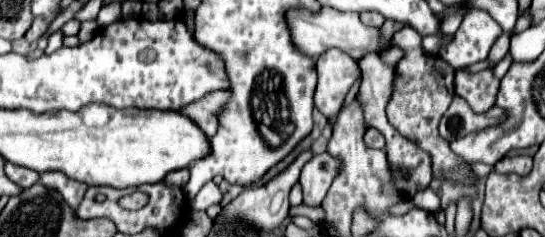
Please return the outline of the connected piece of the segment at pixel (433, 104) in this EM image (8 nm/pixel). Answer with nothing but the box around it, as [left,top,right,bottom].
[387,26,475,182]

